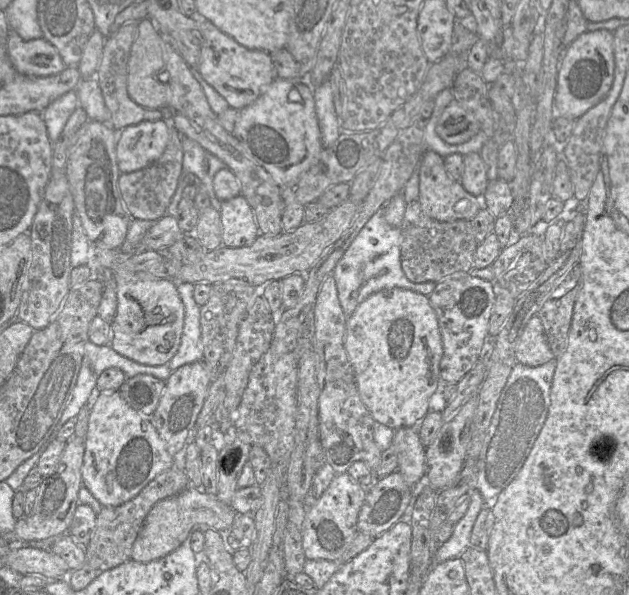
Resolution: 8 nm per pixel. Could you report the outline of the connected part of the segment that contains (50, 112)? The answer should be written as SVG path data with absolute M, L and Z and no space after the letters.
M71 90L50 103L41 113L49 139L53 143L59 138L68 118L77 106L77 92Z

